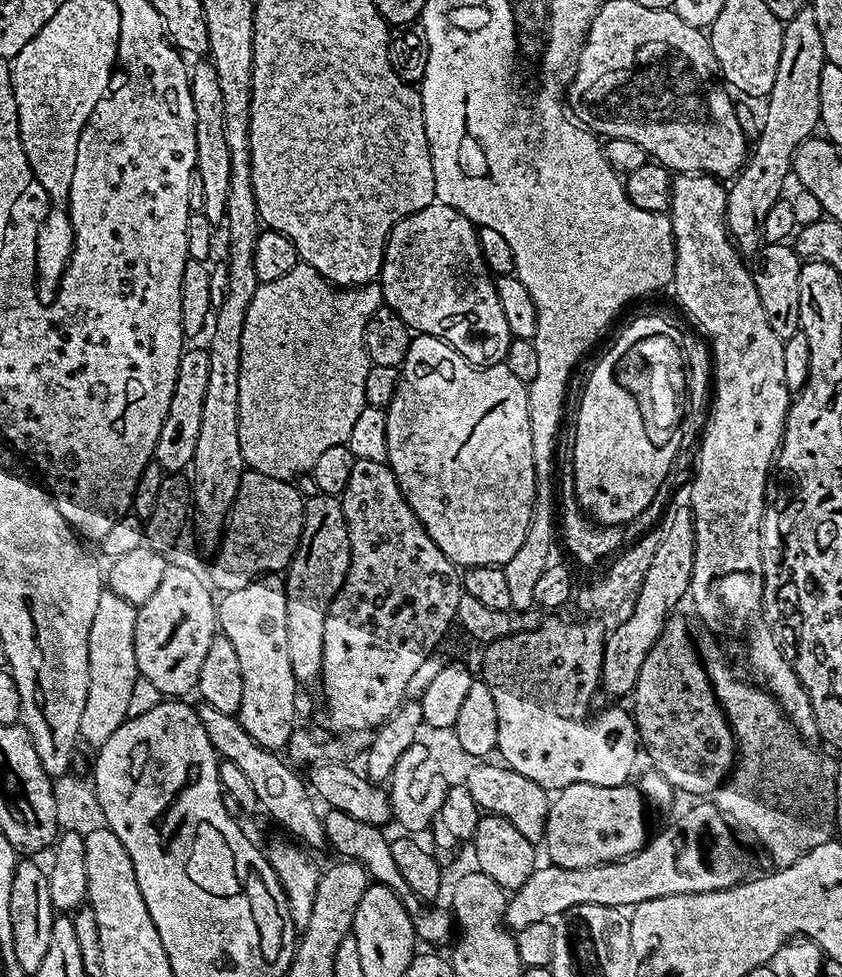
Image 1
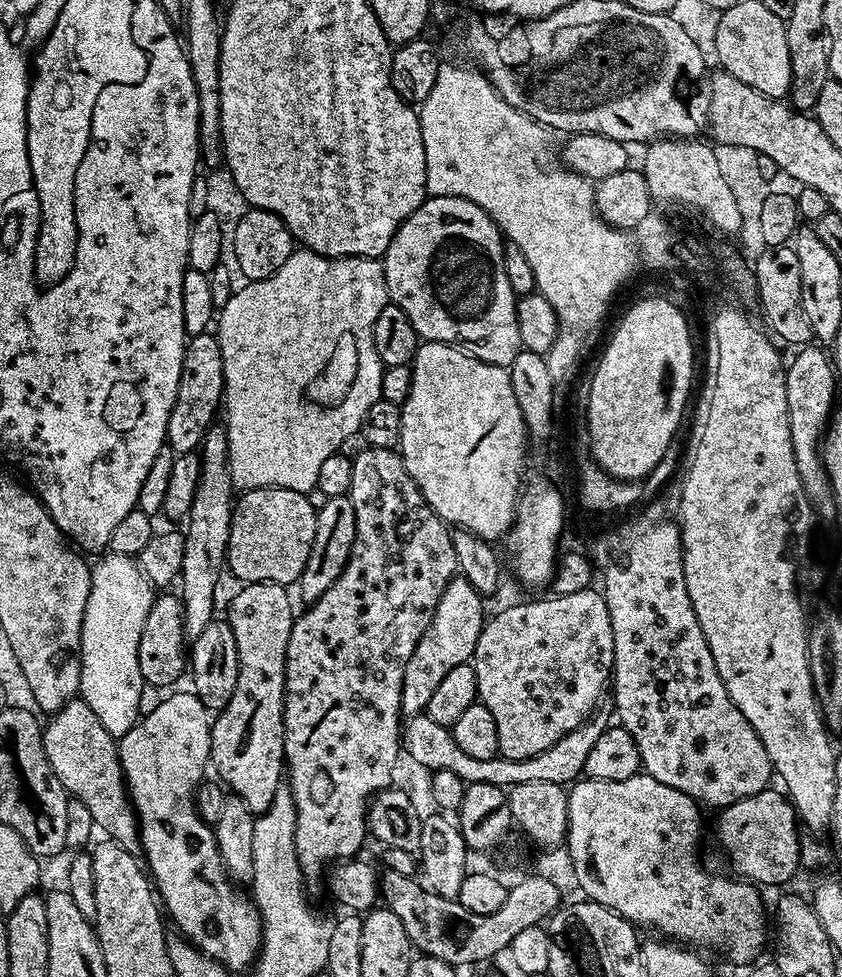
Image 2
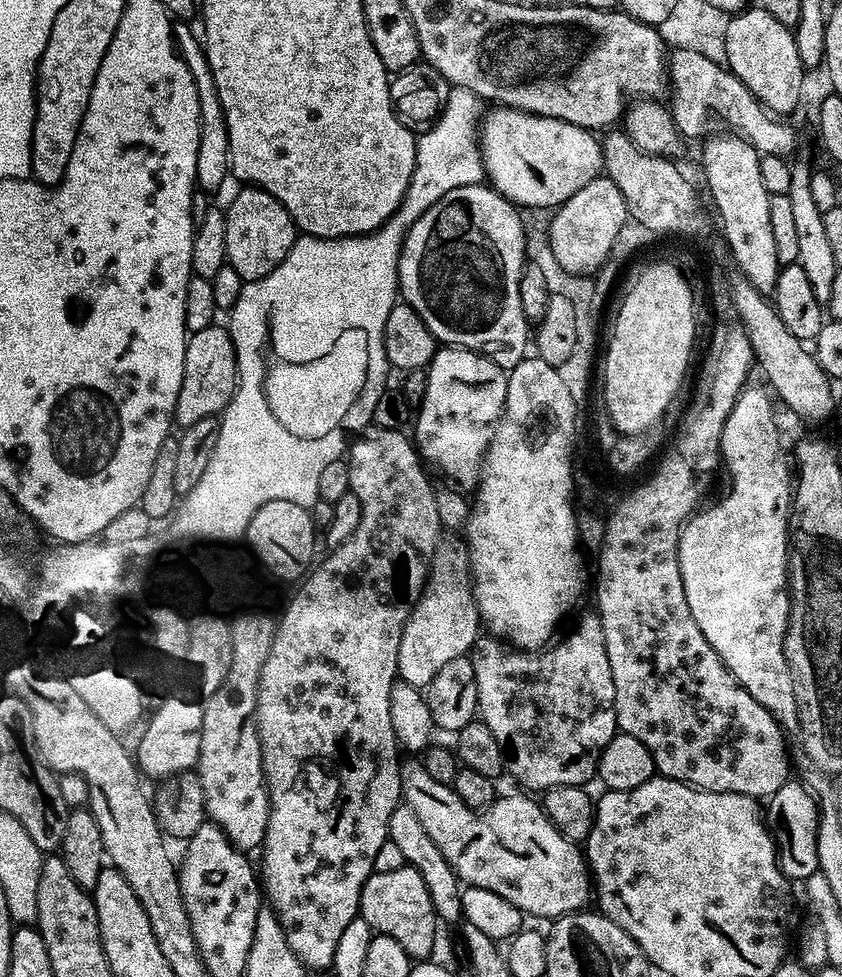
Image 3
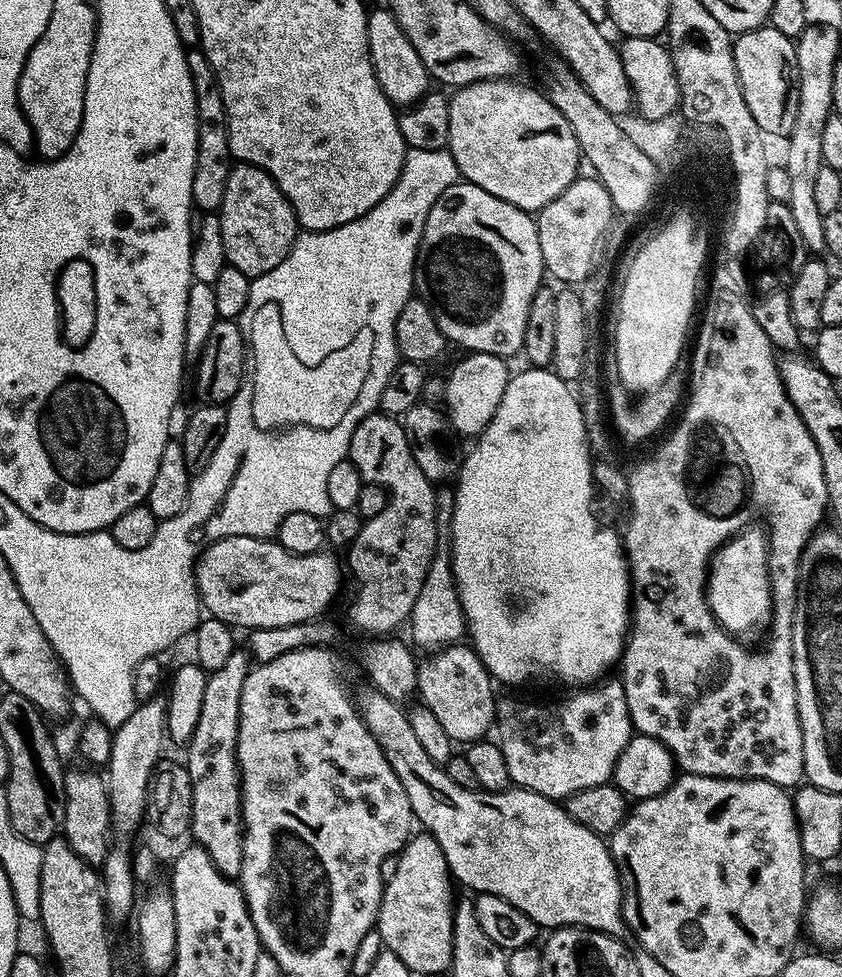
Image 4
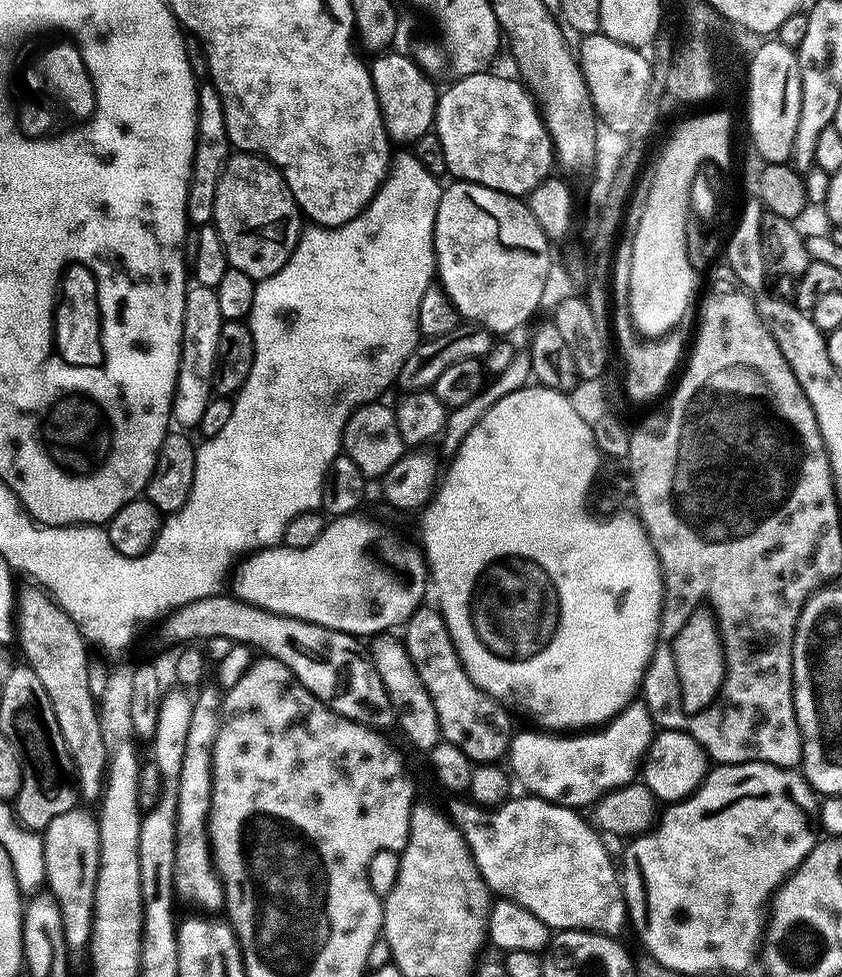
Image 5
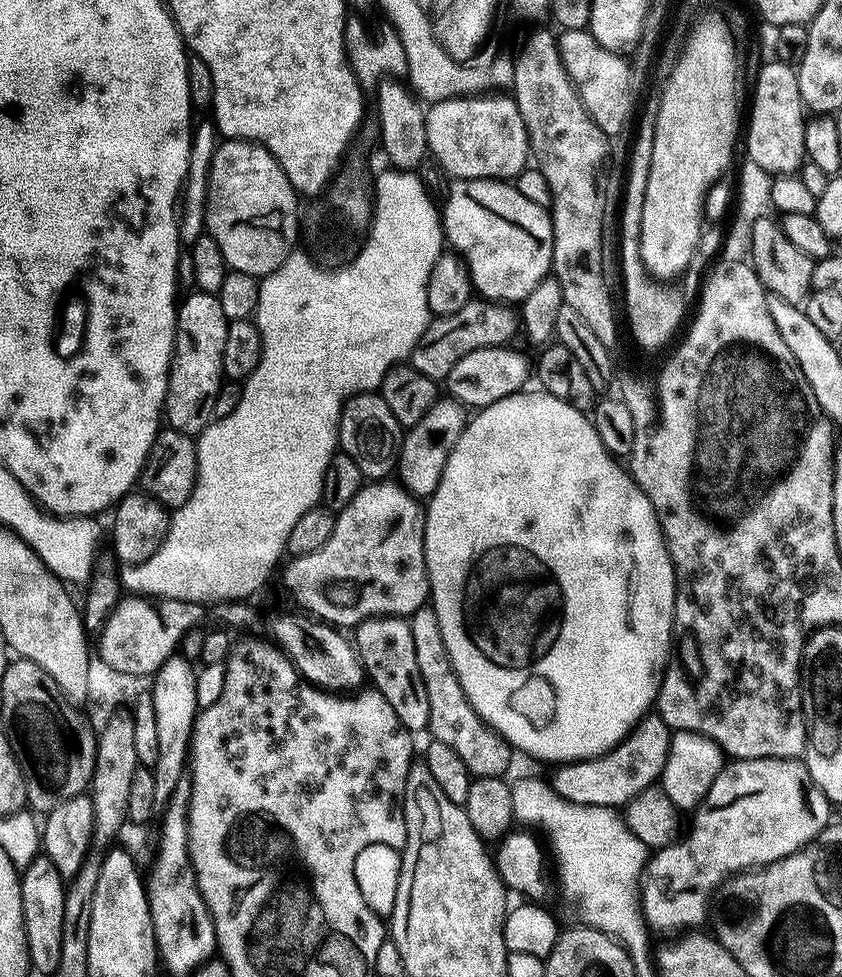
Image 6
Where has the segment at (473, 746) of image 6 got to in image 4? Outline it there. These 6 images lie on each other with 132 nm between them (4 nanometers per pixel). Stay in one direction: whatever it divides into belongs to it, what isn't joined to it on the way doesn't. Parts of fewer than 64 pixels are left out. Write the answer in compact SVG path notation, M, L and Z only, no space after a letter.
M457 642L425 656L428 657L416 665L416 690L419 699L424 699L421 700L423 707L438 718L454 742L461 740L461 745L467 746L473 740L485 739L496 719L498 693L492 689L494 681L476 649Z

